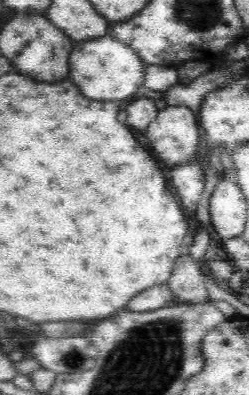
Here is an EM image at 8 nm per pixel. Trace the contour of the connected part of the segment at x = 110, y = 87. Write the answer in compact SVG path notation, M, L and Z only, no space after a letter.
M111 35L76 43L68 59L72 82L79 87L79 91L85 97L97 101L115 101L115 99L131 97L143 85L145 79L147 65L144 61L139 59L139 55L131 47Z

